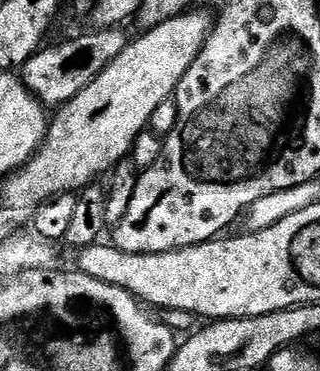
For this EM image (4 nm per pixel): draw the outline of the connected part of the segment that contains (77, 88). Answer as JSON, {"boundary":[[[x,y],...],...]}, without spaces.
{"boundary":[[[111,27],[109,29],[90,29],[87,35],[79,39],[66,39],[55,47],[43,46],[20,68],[22,83],[42,102],[47,109],[57,109],[72,101],[76,93],[88,89],[120,53],[124,53],[128,42],[128,35],[125,35],[122,27]]]}

